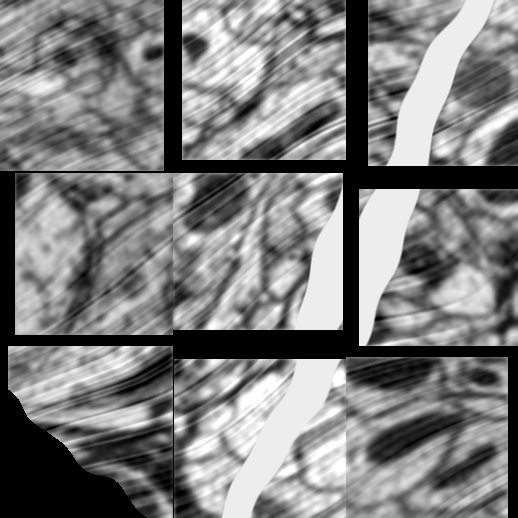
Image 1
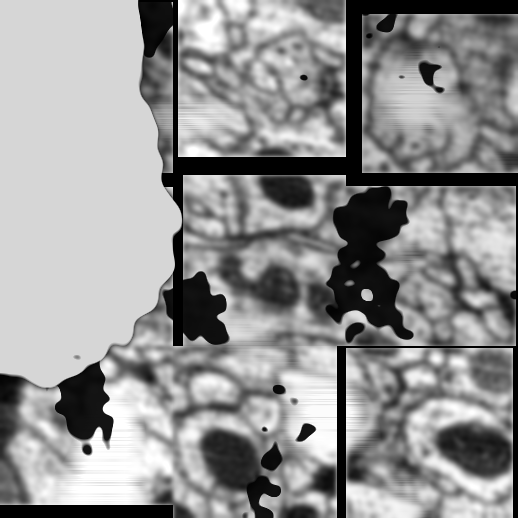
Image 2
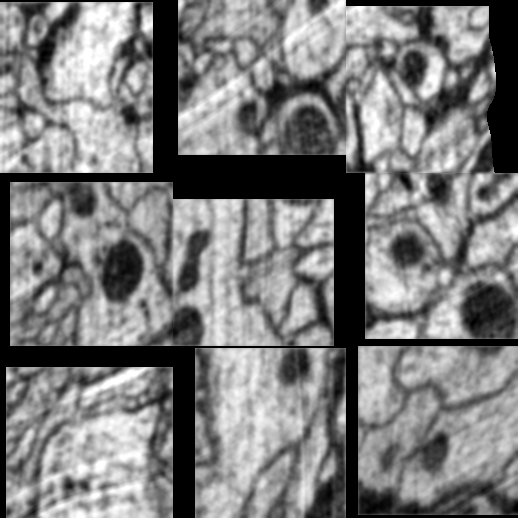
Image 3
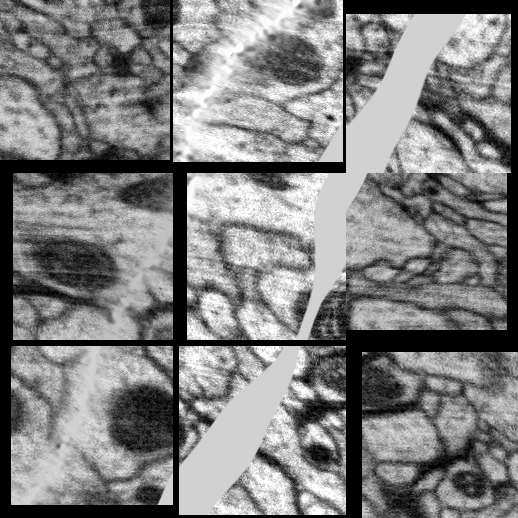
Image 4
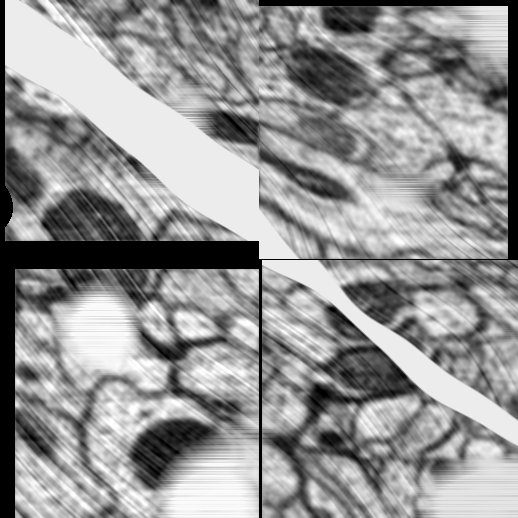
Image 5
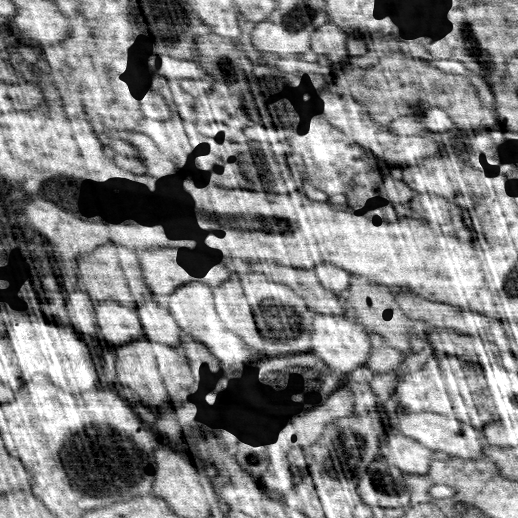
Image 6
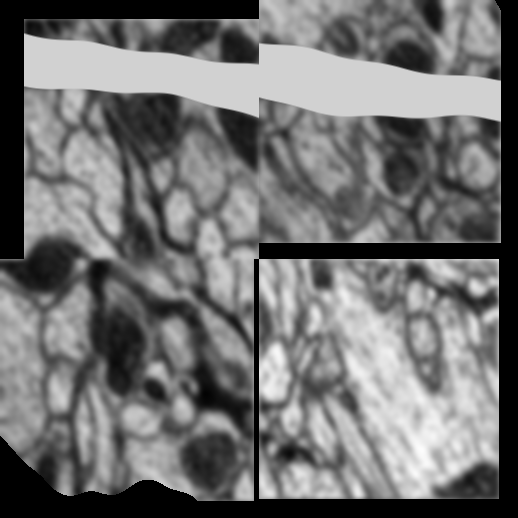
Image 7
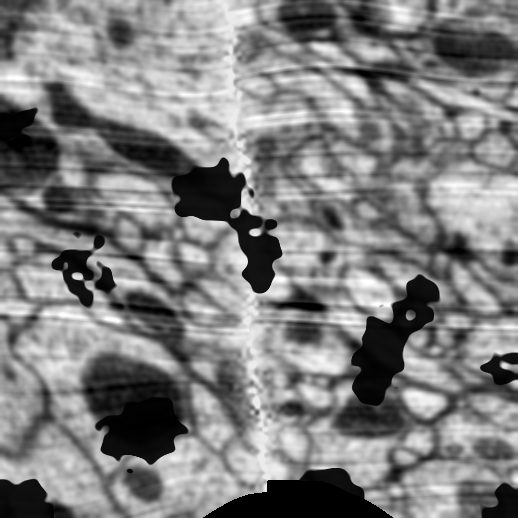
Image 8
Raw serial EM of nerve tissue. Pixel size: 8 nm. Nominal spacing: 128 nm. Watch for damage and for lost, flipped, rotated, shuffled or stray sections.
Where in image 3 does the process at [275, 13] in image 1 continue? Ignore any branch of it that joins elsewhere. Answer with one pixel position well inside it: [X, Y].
[106, 149]

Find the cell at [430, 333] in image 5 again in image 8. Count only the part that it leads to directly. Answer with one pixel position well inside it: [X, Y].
[374, 294]

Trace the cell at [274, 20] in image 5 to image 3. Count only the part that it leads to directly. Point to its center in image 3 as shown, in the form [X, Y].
[27, 203]

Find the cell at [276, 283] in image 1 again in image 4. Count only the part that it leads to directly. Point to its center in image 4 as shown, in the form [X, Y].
[166, 290]

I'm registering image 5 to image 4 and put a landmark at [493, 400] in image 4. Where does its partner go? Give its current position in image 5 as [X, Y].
[503, 369]

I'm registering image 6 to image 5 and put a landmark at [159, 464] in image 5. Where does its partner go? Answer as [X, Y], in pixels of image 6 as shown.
[91, 476]

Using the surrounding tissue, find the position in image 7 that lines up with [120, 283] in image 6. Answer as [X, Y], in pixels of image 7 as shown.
[208, 210]

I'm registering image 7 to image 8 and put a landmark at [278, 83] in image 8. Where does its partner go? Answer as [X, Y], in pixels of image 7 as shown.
[336, 141]

